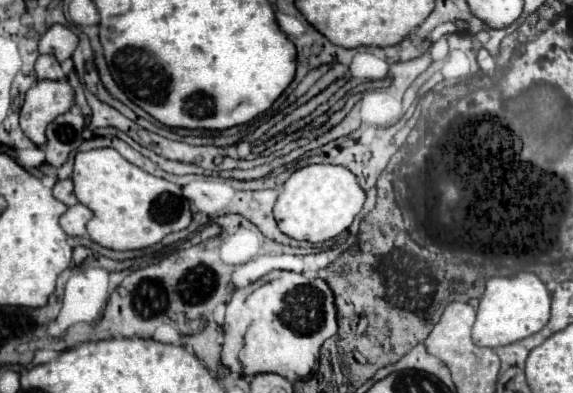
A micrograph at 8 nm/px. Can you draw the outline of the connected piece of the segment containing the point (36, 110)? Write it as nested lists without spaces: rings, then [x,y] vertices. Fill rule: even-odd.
[[[38,80],[20,110],[20,126],[36,144],[46,144],[46,126],[74,106],[74,88],[68,80]]]

